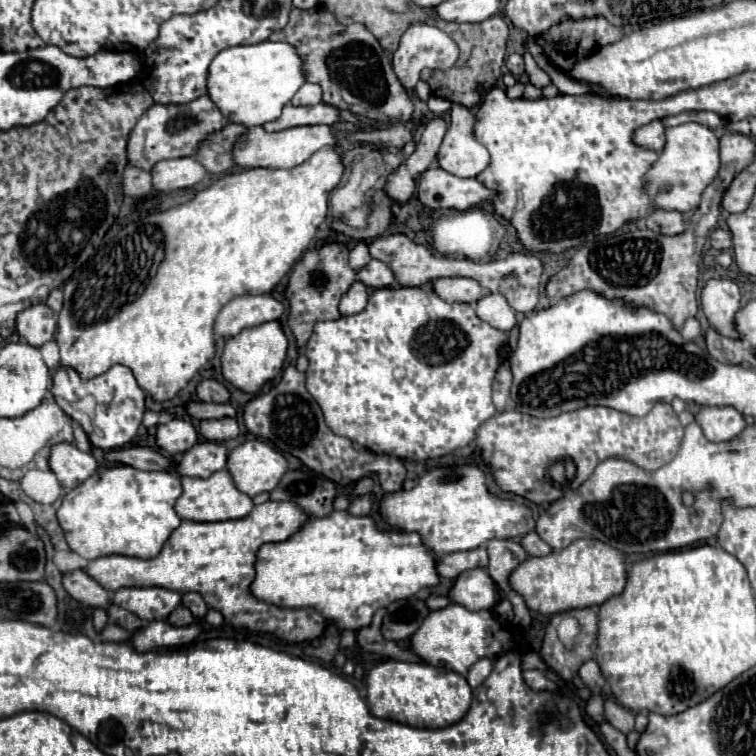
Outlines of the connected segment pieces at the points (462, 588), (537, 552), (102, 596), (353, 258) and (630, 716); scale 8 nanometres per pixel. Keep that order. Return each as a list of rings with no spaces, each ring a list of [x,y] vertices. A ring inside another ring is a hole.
[[[484,569],[464,571],[454,583],[454,589],[448,593],[454,603],[468,607],[470,611],[492,609],[498,603],[498,587]]]
[[[528,533],[520,543],[532,557],[544,557],[552,553],[552,547],[548,547],[548,543],[544,543],[536,533]]]
[[[76,569],[68,575],[64,575],[64,589],[80,603],[86,603],[92,607],[108,605],[106,589],[100,583],[96,583],[84,569]]]
[[[364,241],[356,243],[356,247],[350,251],[350,267],[352,267],[352,271],[360,271],[360,269],[364,269],[364,267],[368,265],[370,259],[372,259],[372,257],[368,255],[368,247],[366,247],[366,243],[364,243]]]
[[[605,699],[604,711],[608,723],[612,727],[616,727],[618,731],[622,731],[624,735],[628,735],[634,729],[634,713],[632,711],[620,707],[618,703],[614,703],[610,699]]]

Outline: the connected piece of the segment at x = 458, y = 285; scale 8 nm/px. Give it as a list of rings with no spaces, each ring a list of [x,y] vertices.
[[[440,277],[432,281],[432,289],[448,303],[476,303],[484,295],[482,287],[466,277]]]

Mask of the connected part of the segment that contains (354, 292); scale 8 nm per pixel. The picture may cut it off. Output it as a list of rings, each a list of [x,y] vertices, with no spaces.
[[[356,281],[352,283],[352,287],[348,289],[348,293],[342,297],[340,301],[340,315],[354,315],[354,313],[360,313],[364,307],[366,307],[366,301],[368,301],[368,291],[366,291],[366,285]]]

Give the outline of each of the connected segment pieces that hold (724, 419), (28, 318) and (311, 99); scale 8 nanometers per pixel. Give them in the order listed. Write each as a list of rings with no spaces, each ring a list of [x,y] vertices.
[[[702,407],[696,415],[708,441],[728,441],[734,439],[744,427],[744,415],[734,407]]]
[[[46,303],[32,305],[16,317],[16,329],[26,343],[34,347],[42,347],[44,343],[54,339],[56,315]]]
[[[304,83],[292,97],[292,105],[316,105],[322,101],[322,87],[316,83]]]

